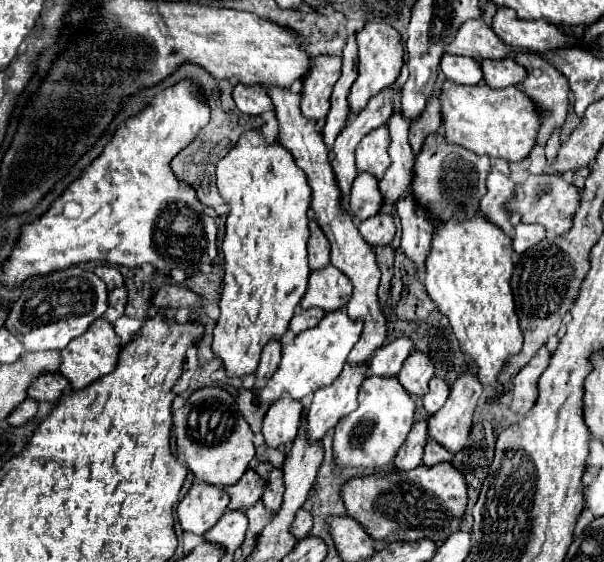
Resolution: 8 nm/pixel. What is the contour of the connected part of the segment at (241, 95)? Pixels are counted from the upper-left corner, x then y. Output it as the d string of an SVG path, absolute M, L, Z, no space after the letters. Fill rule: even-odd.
M238 83L234 87L234 103L246 115L260 115L264 111L272 111L274 105L262 87L246 87Z

